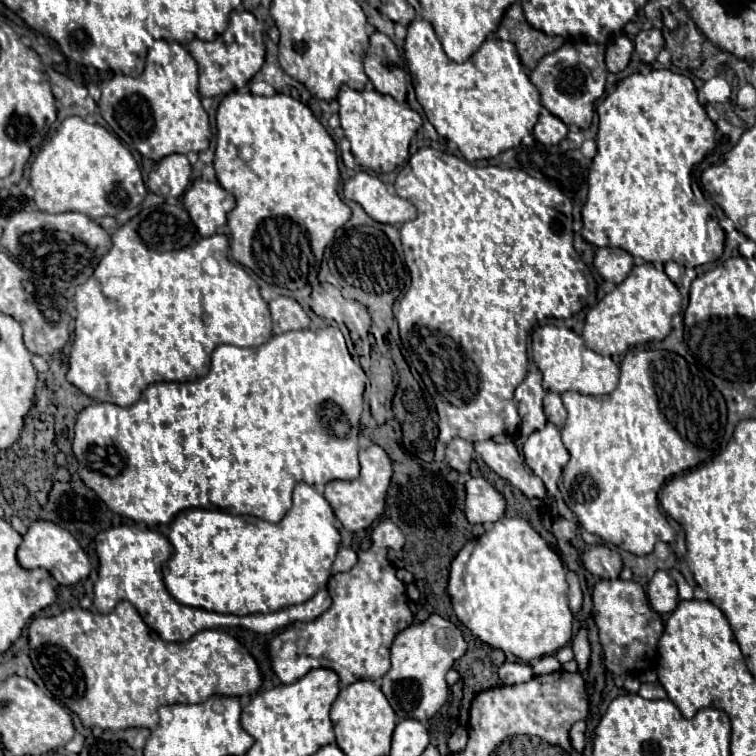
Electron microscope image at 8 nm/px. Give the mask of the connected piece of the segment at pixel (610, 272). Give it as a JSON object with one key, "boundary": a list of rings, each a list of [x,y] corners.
{"boundary":[[[616,247],[596,249],[594,267],[604,277],[604,281],[622,283],[628,277],[632,265],[634,265],[634,259],[624,249],[616,249]]]}

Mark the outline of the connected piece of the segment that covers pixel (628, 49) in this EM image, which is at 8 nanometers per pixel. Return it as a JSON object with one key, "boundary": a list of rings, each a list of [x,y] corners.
{"boundary":[[[620,35],[618,39],[610,41],[608,47],[606,47],[606,67],[608,67],[608,71],[610,73],[622,71],[628,65],[632,51],[634,51],[634,45],[626,35]]]}

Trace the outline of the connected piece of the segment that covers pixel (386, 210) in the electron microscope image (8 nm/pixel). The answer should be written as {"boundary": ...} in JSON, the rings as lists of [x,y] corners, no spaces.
{"boundary":[[[358,171],[354,177],[350,177],[344,183],[342,193],[346,199],[362,205],[362,209],[378,223],[402,225],[416,219],[416,207],[410,201],[392,195],[376,175],[366,171]]]}

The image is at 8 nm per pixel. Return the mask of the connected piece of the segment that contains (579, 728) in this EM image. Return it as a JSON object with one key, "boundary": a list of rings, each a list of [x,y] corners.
{"boundary":[[[584,720],[576,721],[574,725],[572,725],[572,729],[570,729],[570,741],[572,741],[572,747],[578,751],[578,753],[582,753],[586,743],[586,722]]]}

